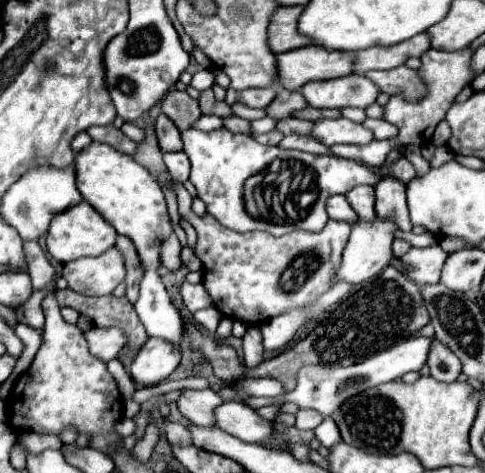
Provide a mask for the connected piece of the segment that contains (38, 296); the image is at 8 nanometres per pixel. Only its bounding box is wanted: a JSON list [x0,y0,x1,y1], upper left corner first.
[16,280,55,332]

